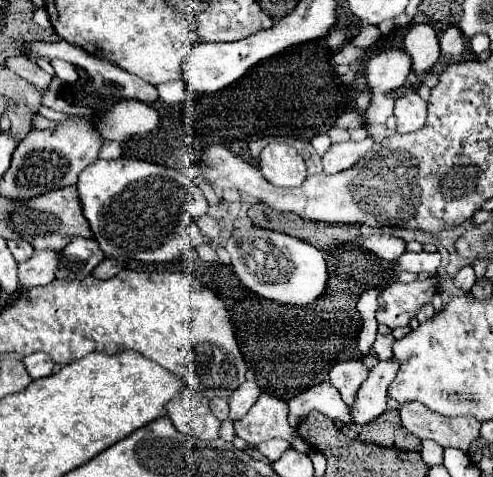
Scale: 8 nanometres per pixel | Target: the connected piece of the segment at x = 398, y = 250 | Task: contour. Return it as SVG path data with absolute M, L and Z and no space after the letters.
M373 235L363 239L363 247L381 259L395 261L405 253L405 241L393 235Z

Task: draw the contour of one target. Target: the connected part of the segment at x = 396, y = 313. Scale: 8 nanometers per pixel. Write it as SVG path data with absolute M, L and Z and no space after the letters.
M431 275L425 281L413 283L391 283L379 293L379 309L377 321L385 323L387 327L403 327L417 315L417 311L431 303L433 295L437 293L437 279L439 275Z

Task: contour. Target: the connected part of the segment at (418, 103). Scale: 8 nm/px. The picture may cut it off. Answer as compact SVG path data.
M409 91L395 101L393 115L397 119L397 131L411 133L411 131L421 129L425 125L427 105L415 91Z

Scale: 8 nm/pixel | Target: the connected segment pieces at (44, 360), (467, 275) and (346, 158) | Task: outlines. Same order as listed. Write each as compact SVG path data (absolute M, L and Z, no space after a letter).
M33 353L33 355L27 355L23 359L23 365L27 369L27 373L31 375L31 379L41 379L41 377L47 377L53 373L53 367L55 363L51 361L51 357L47 357L45 353Z
M465 265L465 267L455 275L453 283L455 283L457 289L461 289L461 291L465 291L465 293L471 291L471 287L473 287L473 283L475 283L475 271L473 271L473 267L471 267L471 265Z
M363 139L359 143L355 141L345 141L331 145L331 149L323 155L323 171L325 173L339 173L355 165L359 157L363 157L375 143L371 139Z

